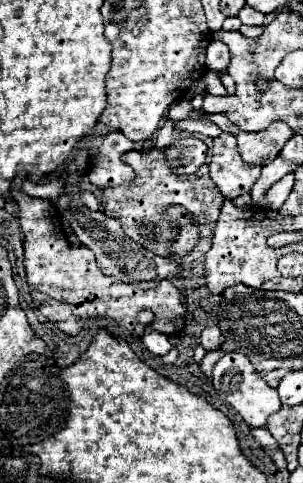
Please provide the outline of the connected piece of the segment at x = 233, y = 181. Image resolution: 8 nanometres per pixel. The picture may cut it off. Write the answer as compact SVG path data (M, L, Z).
M220 133L214 139L214 153L210 161L210 179L222 195L234 199L250 193L258 181L262 165L246 163L236 151L236 137L232 133Z

